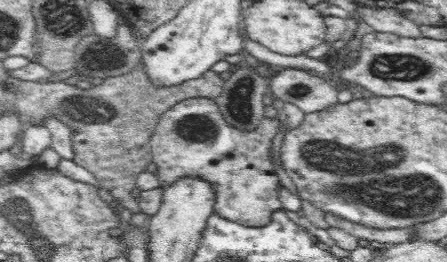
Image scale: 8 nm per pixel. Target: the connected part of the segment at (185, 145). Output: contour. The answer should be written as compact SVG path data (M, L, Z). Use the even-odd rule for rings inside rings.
M192 98L178 102L160 115L150 136L151 162L156 164L160 188L179 180L206 180L214 188L212 216L221 215L245 227L265 227L272 214L283 208L278 198L279 179L272 166L272 138L280 121L265 115L253 132L240 131L222 117L213 99Z

